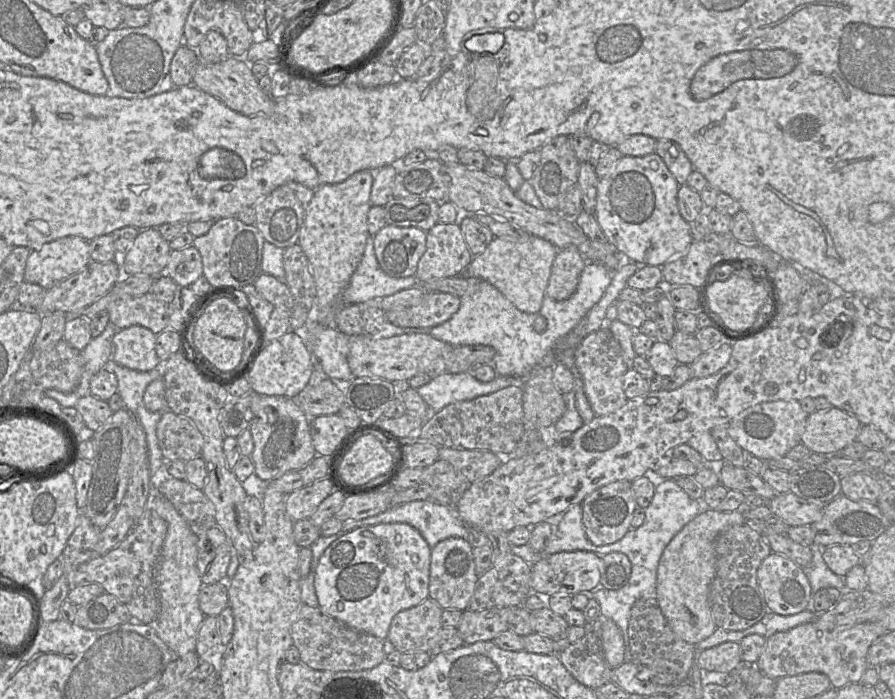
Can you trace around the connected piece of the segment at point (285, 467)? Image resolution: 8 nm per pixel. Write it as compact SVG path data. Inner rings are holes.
M254 394L252 411L254 417L249 429L254 450L250 457L255 466L255 474L261 480L271 481L286 472L307 465L317 456L310 434L310 417L295 399Z

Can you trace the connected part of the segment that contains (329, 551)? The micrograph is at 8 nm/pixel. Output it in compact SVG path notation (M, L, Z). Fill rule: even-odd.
M387 523L366 526L357 528L345 534L344 536L334 541L324 551L319 559L315 573L314 587L320 609L327 615L333 617L334 619L338 620L339 622L353 630L366 634L371 634L380 640L387 639L388 631L394 616L403 610L419 605L421 602L429 597L431 550L432 548L421 536L419 531L411 525L405 523Z

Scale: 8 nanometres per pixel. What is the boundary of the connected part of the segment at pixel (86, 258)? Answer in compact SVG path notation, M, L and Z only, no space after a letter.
M66 236L54 241L45 243L40 249L31 250L27 259L24 279L27 282L36 283L45 290L53 287L59 282L80 272L91 262L89 242L79 236Z

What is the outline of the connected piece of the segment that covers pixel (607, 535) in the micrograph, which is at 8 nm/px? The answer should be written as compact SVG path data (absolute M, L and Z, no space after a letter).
M619 480L604 485L586 496L581 502L585 535L596 546L620 540L630 529L635 509L638 507L631 482Z

